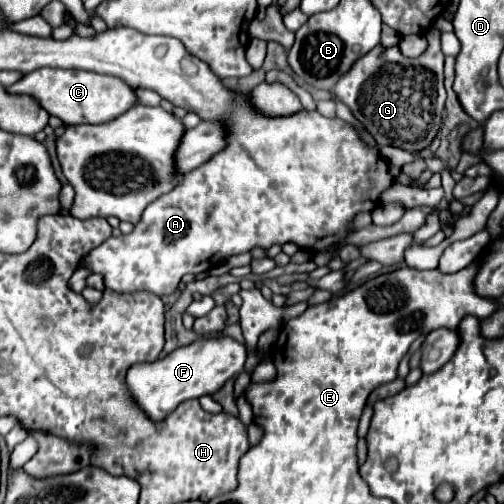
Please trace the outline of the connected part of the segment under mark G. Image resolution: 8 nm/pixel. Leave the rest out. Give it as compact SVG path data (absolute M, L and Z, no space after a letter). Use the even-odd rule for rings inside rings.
M430 28L426 52L418 58L404 58L398 48L372 48L354 62L354 68L338 80L336 100L346 104L354 118L370 132L378 146L398 146L416 154L432 144L444 122L444 54L440 50L440 32Z

